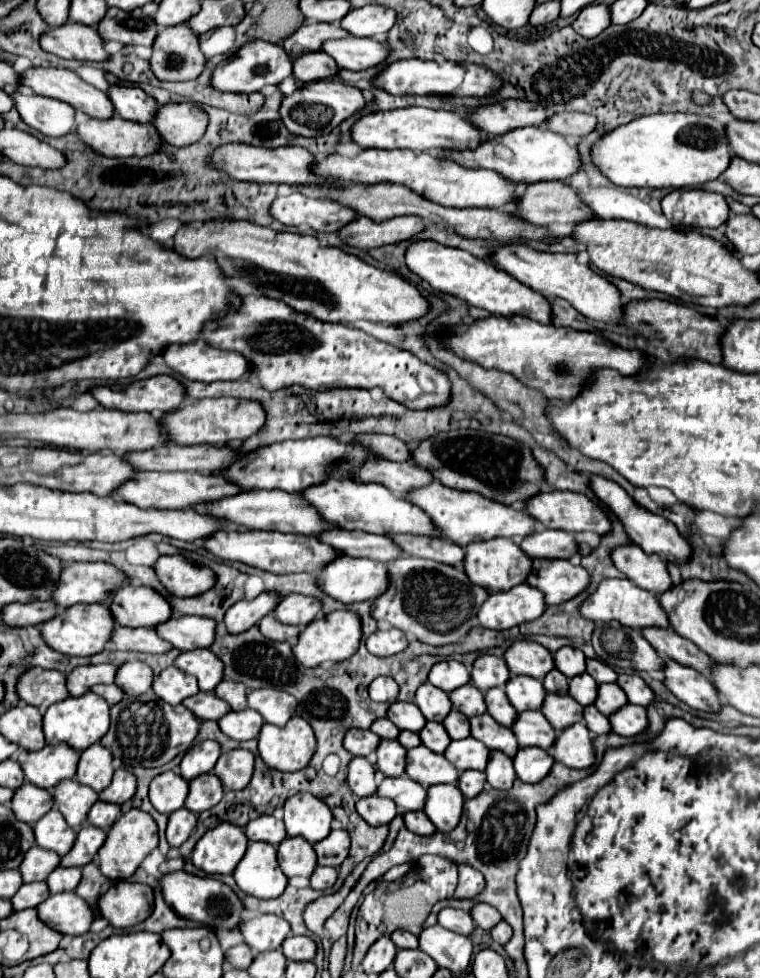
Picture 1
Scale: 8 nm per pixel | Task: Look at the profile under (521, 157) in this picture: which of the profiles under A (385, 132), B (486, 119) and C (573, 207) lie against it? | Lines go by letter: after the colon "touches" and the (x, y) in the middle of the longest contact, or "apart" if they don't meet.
A: touches (464, 150)
B: touches (515, 129)
C: touches (541, 181)

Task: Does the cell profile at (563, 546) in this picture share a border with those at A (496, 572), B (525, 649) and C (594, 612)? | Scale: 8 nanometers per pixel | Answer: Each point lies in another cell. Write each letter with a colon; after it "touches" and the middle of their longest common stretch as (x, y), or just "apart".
A: touches (525, 551)
B: apart
C: apart

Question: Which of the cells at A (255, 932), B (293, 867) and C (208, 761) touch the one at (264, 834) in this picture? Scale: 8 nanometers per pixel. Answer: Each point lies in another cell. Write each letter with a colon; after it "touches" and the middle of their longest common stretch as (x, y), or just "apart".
A: apart
B: touches (281, 841)
C: apart

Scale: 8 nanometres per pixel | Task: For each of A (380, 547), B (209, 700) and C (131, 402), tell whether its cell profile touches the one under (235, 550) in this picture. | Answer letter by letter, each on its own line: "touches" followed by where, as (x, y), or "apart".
A: touches (330, 545)
B: apart
C: apart

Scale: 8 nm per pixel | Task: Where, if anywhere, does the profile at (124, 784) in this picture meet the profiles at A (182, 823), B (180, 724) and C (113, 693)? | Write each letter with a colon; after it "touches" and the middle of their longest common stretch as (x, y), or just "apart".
A: apart
B: touches (123, 766)
C: apart

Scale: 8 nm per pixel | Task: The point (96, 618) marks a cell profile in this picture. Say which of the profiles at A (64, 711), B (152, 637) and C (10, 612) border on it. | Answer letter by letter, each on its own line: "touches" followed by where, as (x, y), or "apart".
A: apart
B: touches (112, 634)
C: touches (50, 619)

